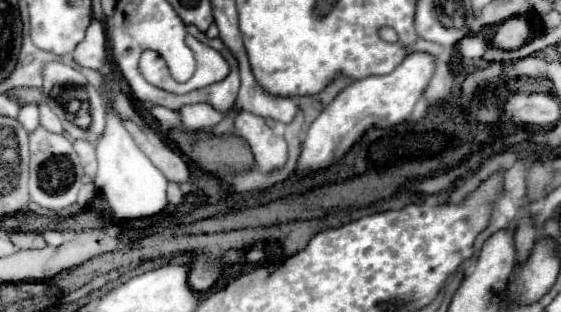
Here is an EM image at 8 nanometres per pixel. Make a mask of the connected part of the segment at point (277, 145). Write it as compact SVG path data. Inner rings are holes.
M237 109L235 115L237 133L249 143L255 163L261 171L273 171L285 165L287 161L287 143L275 129L267 127L265 119L249 111Z

